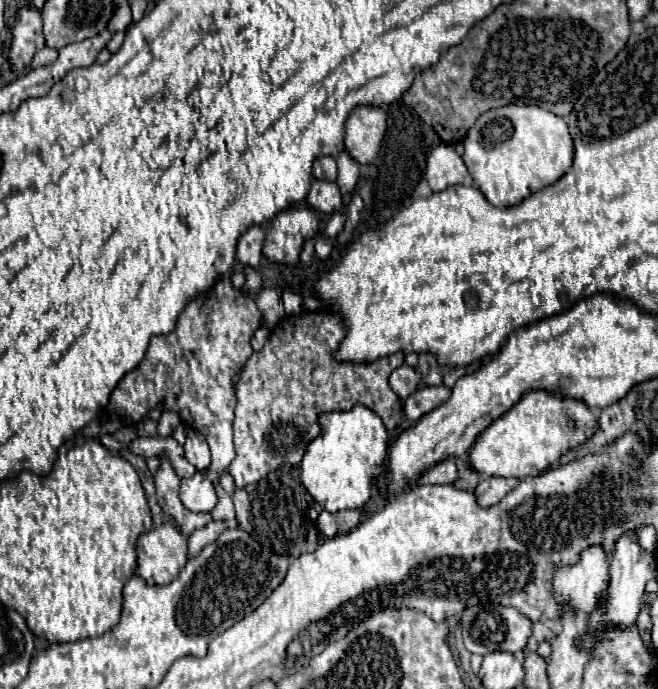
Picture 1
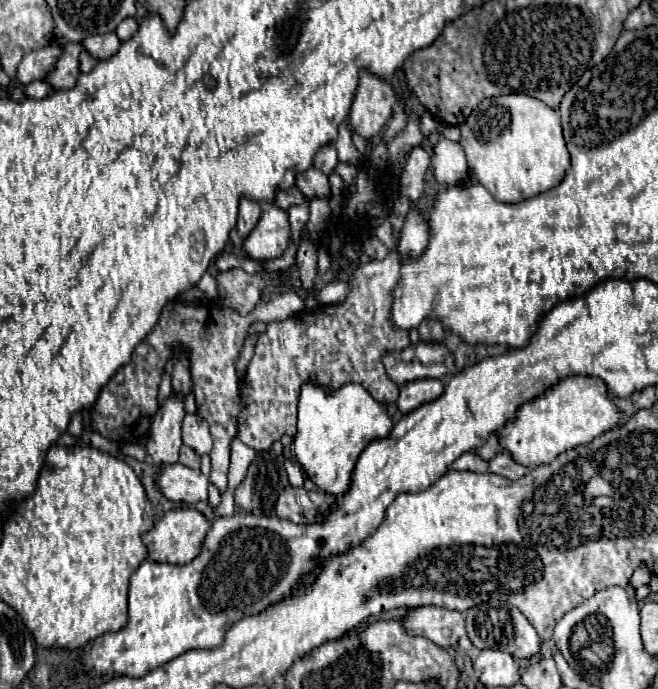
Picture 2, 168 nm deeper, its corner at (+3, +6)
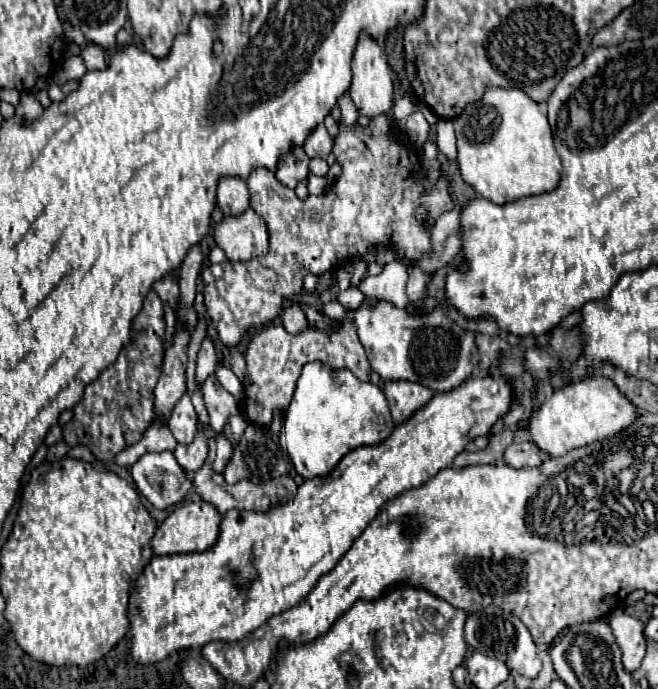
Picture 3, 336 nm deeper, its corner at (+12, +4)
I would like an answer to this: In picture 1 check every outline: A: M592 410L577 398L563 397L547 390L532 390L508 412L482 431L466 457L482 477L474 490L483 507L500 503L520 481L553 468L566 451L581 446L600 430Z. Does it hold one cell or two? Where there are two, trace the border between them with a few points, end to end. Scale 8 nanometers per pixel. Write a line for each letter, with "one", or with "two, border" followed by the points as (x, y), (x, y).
A: two, border (482, 476), (510, 476), (515, 477), (519, 481)

